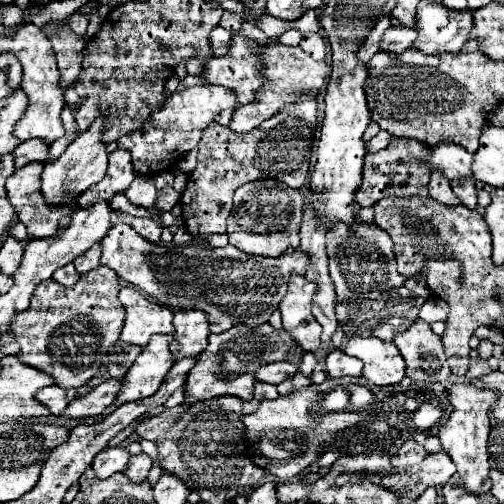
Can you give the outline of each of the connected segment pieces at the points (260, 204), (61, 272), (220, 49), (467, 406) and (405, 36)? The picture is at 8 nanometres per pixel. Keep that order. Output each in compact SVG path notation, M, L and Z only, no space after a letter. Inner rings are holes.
M254 180L246 186L240 186L234 194L234 206L226 222L230 244L248 254L260 256L278 256L288 246L300 246L300 218L304 202L298 190L278 184L276 180Z
M72 262L66 264L66 266L62 266L62 268L58 268L54 272L54 280L60 282L60 284L64 284L64 286L74 286L74 282L78 282L78 278L80 278L80 274L76 272L76 268L74 268Z
M216 26L216 30L210 34L214 56L224 56L230 48L230 40L232 40L232 34L228 30L224 30L222 26Z
M450 384L446 392L450 404L454 406L448 424L444 424L438 432L438 438L442 442L442 450L452 458L452 462L458 468L458 474L472 494L484 494L490 490L492 480L488 476L492 468L492 456L488 452L488 438L490 438L490 418L488 408L498 400L496 390L488 388L476 388L474 384ZM462 422L462 424L460 424Z
M392 26L386 34L384 34L384 40L382 40L382 50L384 52L396 52L396 54L402 54L404 50L408 50L414 40L418 38L418 30L416 28L396 28Z

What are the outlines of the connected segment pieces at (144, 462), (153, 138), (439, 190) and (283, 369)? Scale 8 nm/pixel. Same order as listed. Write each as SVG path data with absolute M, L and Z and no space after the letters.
M140 452L140 454L132 454L130 460L128 460L128 468L126 468L126 476L132 480L132 482L142 482L146 480L148 472L150 472L150 466L152 466L152 458L146 454L146 452Z
M190 86L182 92L172 94L166 104L152 114L150 120L144 122L144 126L132 134L126 134L118 140L118 148L124 148L132 154L132 164L136 174L140 176L154 176L162 170L170 170L186 152L194 150L204 134L204 128L214 122L214 118L220 114L220 110L238 108L238 94L224 86Z
M442 170L432 172L428 192L434 200L438 200L442 204L458 204L458 198L454 198L454 192L450 190L450 180L444 176Z
M274 362L268 366L262 366L256 370L258 380L268 382L268 384L280 384L288 378L292 378L298 372L298 368L292 362Z

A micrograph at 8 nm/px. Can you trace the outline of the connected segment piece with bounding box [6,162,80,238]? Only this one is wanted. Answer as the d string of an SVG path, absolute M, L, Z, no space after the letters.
M30 162L30 166L16 170L8 180L6 180L6 192L8 192L8 200L14 206L14 210L20 216L20 222L26 224L28 228L28 238L50 238L50 234L58 232L58 222L64 216L74 214L80 206L78 206L78 198L72 198L66 204L50 204L44 194L42 194L42 162Z

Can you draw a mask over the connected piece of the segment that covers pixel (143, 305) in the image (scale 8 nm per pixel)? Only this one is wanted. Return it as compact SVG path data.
M134 288L120 290L120 302L126 308L126 322L120 338L138 346L146 346L152 334L172 334L172 310L160 304L154 304L144 294Z

